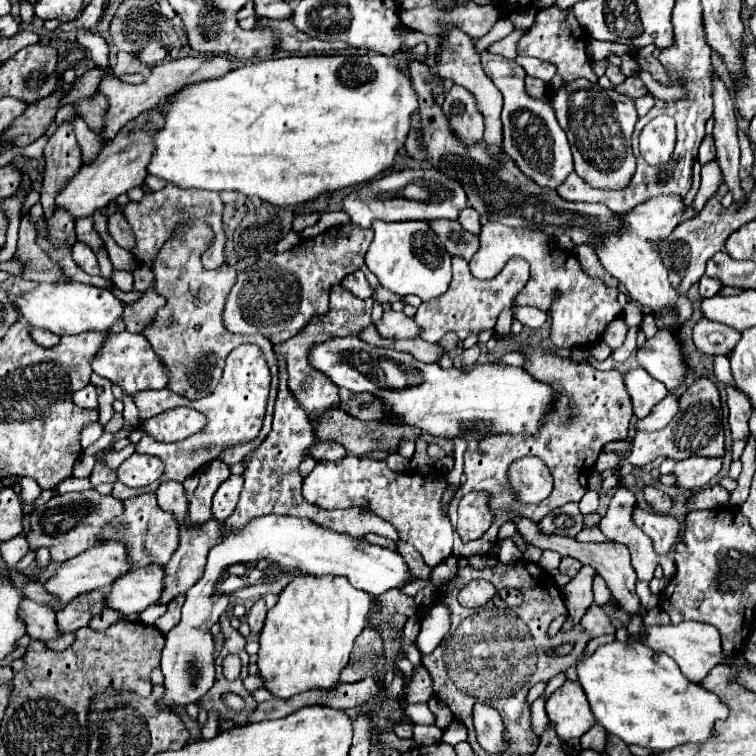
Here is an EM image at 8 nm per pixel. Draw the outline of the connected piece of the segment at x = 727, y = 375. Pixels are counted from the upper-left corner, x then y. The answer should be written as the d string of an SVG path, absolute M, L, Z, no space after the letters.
M714 356L714 374L720 382L728 382L734 384L732 380L732 372L730 372L730 362L728 356Z

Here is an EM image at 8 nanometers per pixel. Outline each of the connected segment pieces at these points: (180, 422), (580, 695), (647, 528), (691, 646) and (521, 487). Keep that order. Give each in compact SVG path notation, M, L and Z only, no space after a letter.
M177 407L142 422L142 426L130 434L130 442L138 444L142 434L150 434L158 442L178 442L196 434L202 430L202 426L206 426L206 418L202 418L200 412L188 407Z
M566 680L564 686L548 698L546 712L564 742L580 738L596 722L582 686L572 680Z
M634 506L632 520L648 538L652 538L658 556L666 556L678 540L680 522L668 514L652 514L640 506Z
M680 622L680 624L668 624L668 626L646 626L646 638L642 638L642 634L628 634L628 630L622 626L616 630L616 640L618 642L640 642L644 646L650 646L654 652L654 660L660 658L660 654L668 654L670 658L676 660L676 664L680 666L682 674L688 680L694 682L702 682L702 678L716 666L716 664L732 664L732 666L742 666L744 658L742 656L732 656L732 658L724 658L722 654L722 646L720 646L720 632L710 626L710 624L702 624L702 622Z
M518 458L510 464L510 488L518 494L518 500L538 504L552 492L552 476L540 458Z

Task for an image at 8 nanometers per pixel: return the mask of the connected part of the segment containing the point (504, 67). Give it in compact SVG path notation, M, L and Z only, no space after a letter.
M488 50L480 52L482 68L486 76L494 82L494 86L504 96L504 108L502 108L502 128L504 128L504 152L516 162L516 166L538 186L556 190L566 176L574 170L572 168L572 154L566 140L566 132L560 128L554 108L548 102L534 100L524 90L524 68L514 64L514 60L506 60L502 56L490 54Z

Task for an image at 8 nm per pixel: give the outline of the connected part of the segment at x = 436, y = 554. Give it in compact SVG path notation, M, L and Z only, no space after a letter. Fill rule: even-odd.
M348 454L340 462L320 460L314 470L304 478L302 496L310 504L322 508L352 508L368 504L376 516L388 520L396 528L400 540L410 542L424 556L424 562L428 566L438 566L452 554L454 534L452 524L444 516L440 506L444 488L446 476L440 472L434 472L430 478L424 478L420 474L400 474L392 472L384 460ZM404 500L410 502L406 502L404 506Z

